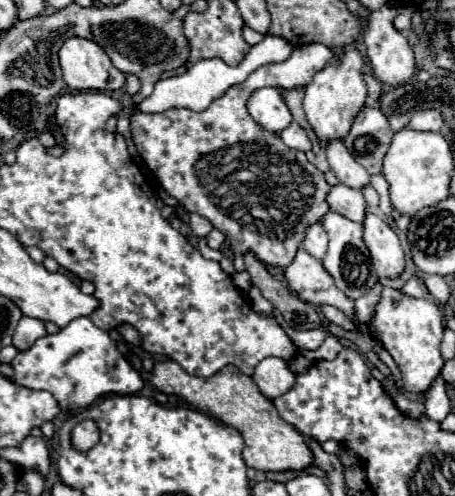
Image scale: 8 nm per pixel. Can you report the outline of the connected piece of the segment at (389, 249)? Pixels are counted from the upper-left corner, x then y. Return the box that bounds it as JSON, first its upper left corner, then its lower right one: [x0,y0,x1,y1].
[364,212,404,278]

